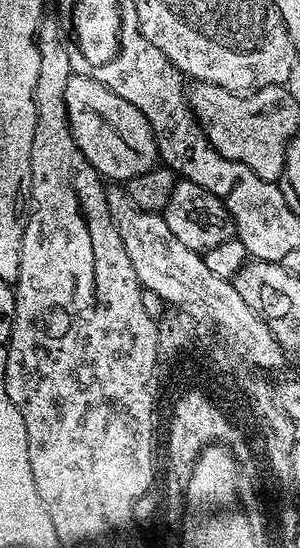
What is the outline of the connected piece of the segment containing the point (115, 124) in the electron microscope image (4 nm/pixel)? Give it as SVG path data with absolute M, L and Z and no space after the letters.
M73 74L67 81L64 100L75 143L101 178L126 183L157 164L159 155L149 123L125 98L106 89L91 75Z

